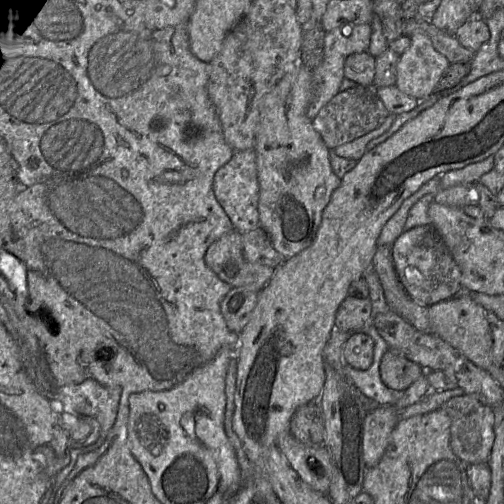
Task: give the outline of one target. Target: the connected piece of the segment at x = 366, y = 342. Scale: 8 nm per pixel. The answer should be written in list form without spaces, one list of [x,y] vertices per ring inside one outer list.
[[[352,332],[342,349],[343,362],[357,370],[367,370],[373,362],[374,342],[365,332]]]

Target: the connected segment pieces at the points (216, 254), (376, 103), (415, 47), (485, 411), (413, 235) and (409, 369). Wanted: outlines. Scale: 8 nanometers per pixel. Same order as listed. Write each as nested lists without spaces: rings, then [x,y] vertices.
[[[236,230],[213,242],[205,254],[205,263],[231,287],[245,287],[261,292],[274,273],[274,268],[251,263],[244,258],[242,235]]]
[[[356,84],[346,91],[338,92],[319,111],[312,120],[312,125],[326,147],[333,150],[376,129],[387,117],[388,113],[371,87]]]
[[[417,33],[409,38],[410,45],[397,62],[395,86],[420,101],[435,92],[441,75],[450,64],[434,49],[427,36]]]
[[[481,406],[451,423],[450,447],[466,466],[488,463],[493,442],[493,408]]]
[[[430,224],[404,230],[390,251],[400,284],[417,303],[429,307],[462,292],[460,269]]]
[[[389,349],[382,356],[379,373],[387,388],[400,394],[418,380],[425,370],[397,351]]]

